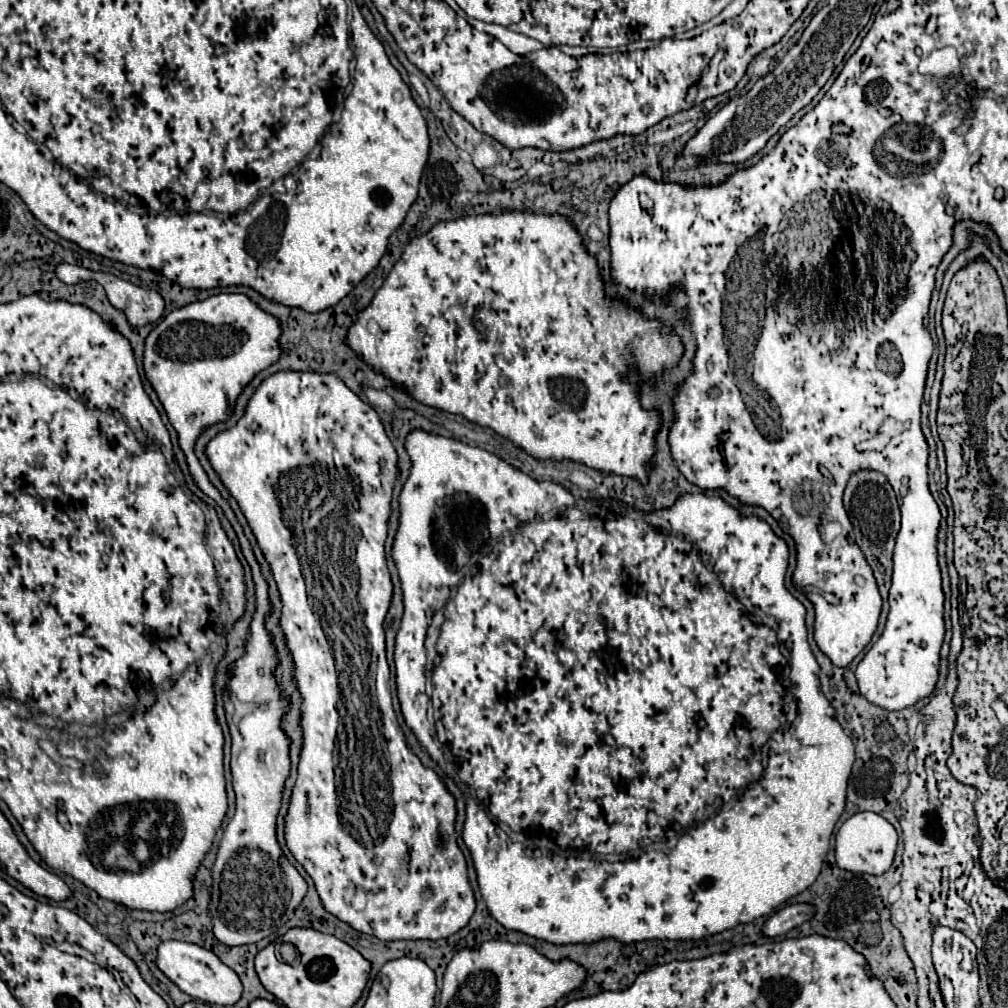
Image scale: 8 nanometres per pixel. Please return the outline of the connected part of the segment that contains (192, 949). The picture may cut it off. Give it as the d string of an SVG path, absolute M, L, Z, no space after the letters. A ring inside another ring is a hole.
M168 940L158 946L158 968L186 994L192 998L198 998L206 1004L220 1004L220 1006L232 1006L242 996L242 982L238 974L220 962L220 958L198 944L192 942L180 942L180 940Z

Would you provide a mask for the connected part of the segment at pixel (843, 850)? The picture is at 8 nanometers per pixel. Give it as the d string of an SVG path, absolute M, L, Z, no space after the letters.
M858 812L850 816L836 834L836 862L840 868L850 872L884 874L892 866L896 846L898 846L898 834L886 818L872 812Z

